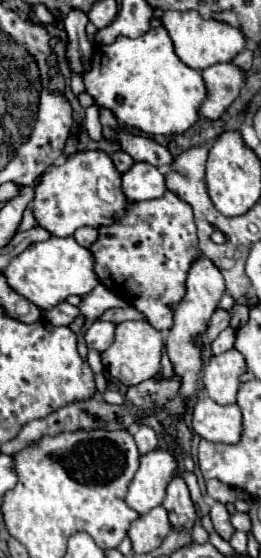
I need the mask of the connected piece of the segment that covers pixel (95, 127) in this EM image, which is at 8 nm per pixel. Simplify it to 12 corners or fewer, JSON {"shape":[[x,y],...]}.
{"shape":[[96,104],[85,111],[85,130],[91,140],[103,138]]}

